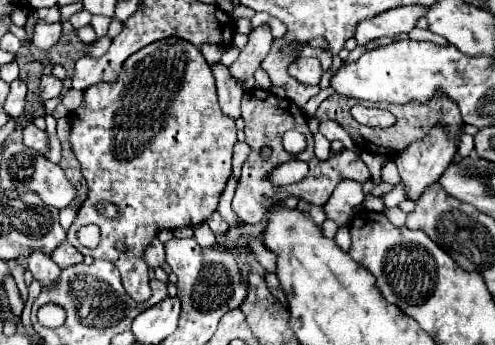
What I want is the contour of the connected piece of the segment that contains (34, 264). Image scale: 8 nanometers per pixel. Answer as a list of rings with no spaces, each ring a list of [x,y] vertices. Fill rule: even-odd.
[[[31,251],[27,267],[33,273],[33,277],[41,281],[43,287],[49,287],[57,279],[57,275],[61,273],[57,263],[53,263],[53,259],[49,255],[45,255],[43,251]]]

